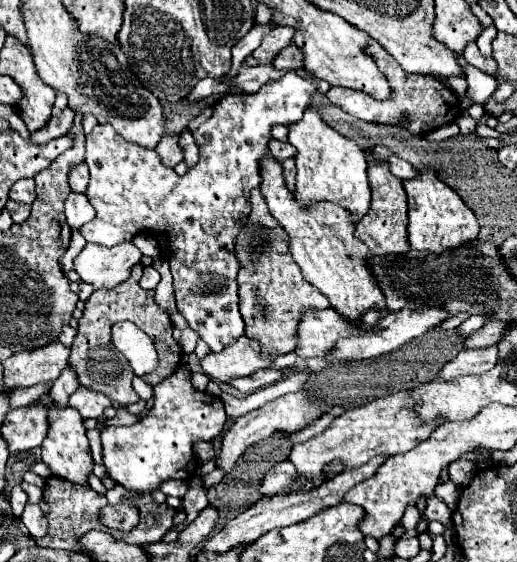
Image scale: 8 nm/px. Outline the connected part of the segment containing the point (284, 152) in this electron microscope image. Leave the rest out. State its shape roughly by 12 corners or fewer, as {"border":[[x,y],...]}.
{"border":[[272,139],[270,153],[276,161],[294,159],[290,143]]}

